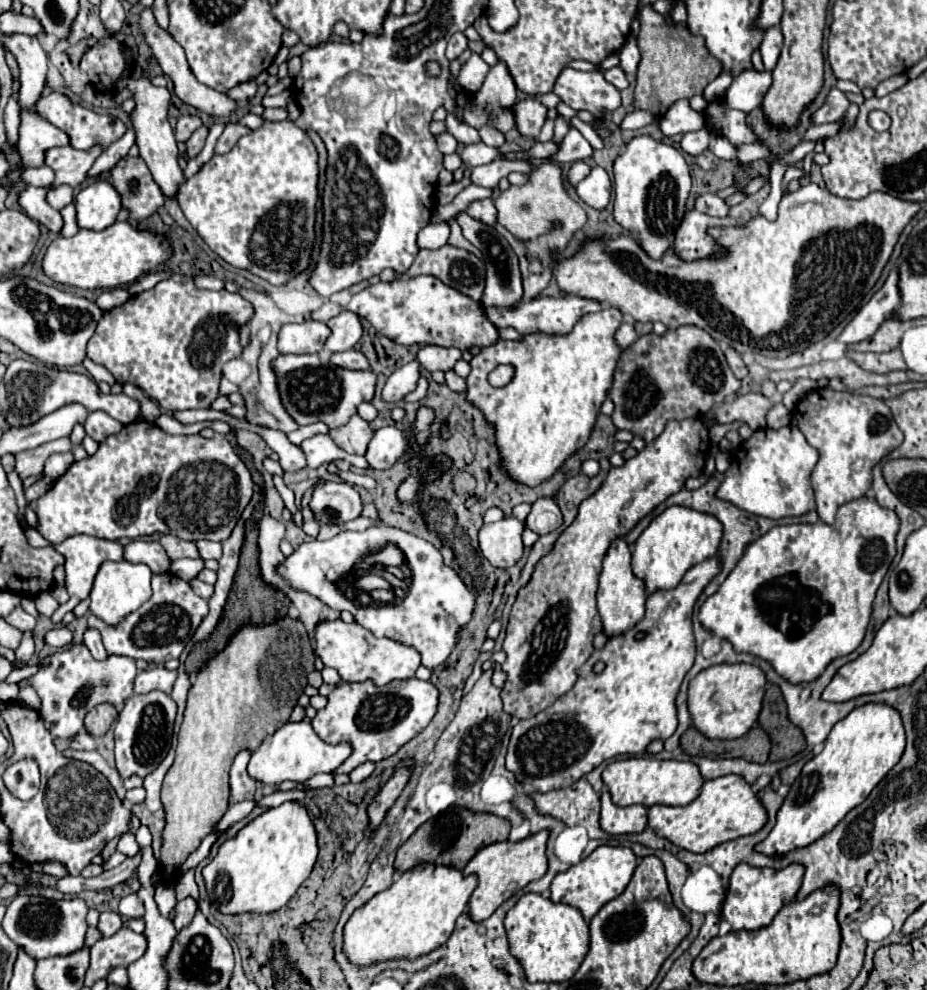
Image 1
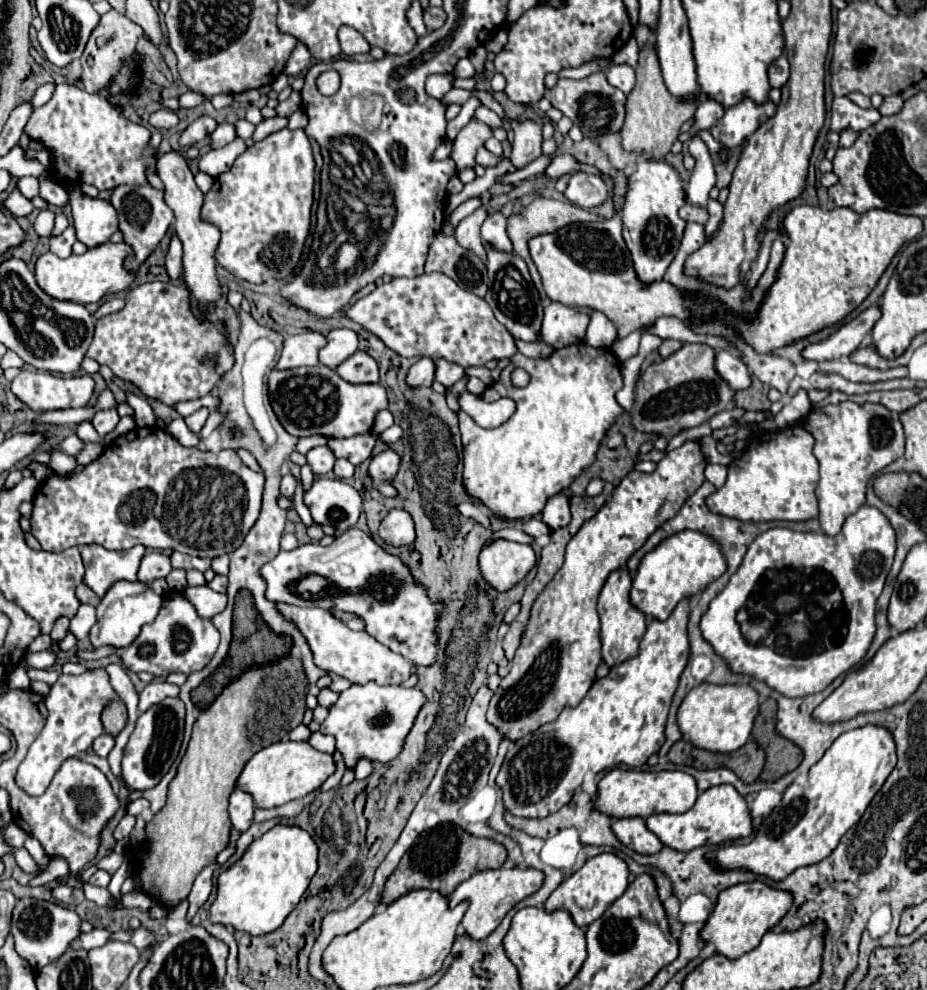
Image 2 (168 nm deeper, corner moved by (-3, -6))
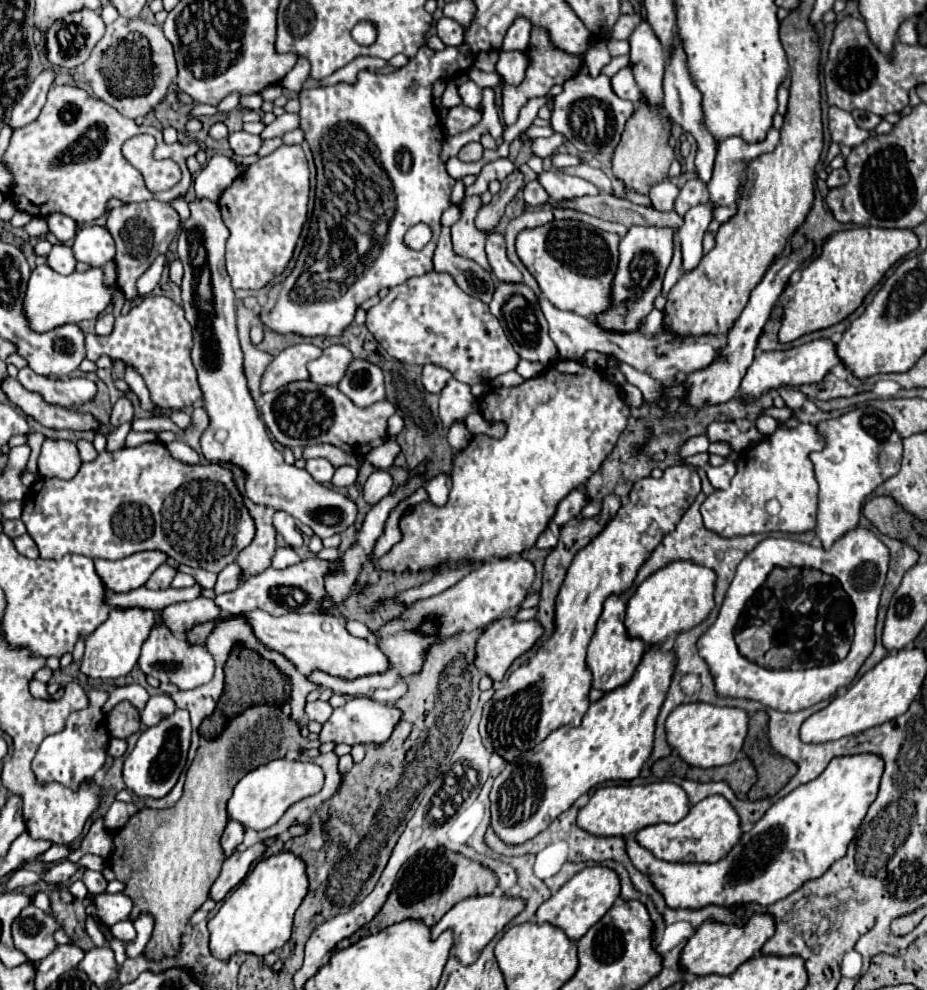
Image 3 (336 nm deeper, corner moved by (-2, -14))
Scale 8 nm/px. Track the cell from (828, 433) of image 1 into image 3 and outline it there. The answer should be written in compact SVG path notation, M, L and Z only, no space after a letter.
M870 406L854 408L836 420L824 420L816 430L824 436L826 446L820 452L810 454L820 484L818 524L814 532L822 540L824 550L828 550L840 536L858 526L864 500L900 470L902 438L894 430L892 418Z

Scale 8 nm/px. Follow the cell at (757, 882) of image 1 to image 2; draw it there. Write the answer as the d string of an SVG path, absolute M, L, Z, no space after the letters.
M759 880L749 884L737 884L719 894L711 916L707 918L705 926L699 932L699 938L705 944L713 942L715 954L723 954L729 960L735 960L747 954L749 950L753 950L761 942L763 934L777 926L777 922L787 914L789 904L793 904L793 898L789 896L789 892L769 888Z

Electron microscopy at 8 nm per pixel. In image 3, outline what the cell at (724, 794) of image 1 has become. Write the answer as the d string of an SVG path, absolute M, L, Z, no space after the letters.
M708 796L694 804L688 816L676 824L654 824L636 834L636 840L648 848L656 858L668 862L716 862L724 858L740 842L740 816L730 802L720 796Z

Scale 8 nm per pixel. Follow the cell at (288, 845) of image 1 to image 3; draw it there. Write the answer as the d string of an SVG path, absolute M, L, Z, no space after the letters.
M278 852L260 860L254 870L236 886L222 902L214 918L208 920L210 950L220 960L228 960L234 952L252 952L266 956L284 946L292 932L292 918L308 892L306 864L292 852Z

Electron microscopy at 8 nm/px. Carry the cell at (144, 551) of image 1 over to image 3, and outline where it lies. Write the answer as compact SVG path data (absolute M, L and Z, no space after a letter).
M162 564L160 568L156 568L156 570L154 570L154 574L150 576L150 580L146 582L146 588L150 588L150 590L168 588L168 586L170 586L170 582L172 582L172 578L174 578L174 574L176 574L176 570L174 570L174 568L170 568L168 564Z

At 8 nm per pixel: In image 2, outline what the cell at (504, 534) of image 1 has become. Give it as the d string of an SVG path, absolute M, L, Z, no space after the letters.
M497 540L479 554L479 574L497 592L507 592L523 582L535 566L537 556L529 544Z

